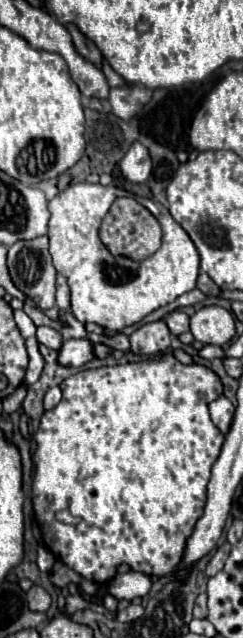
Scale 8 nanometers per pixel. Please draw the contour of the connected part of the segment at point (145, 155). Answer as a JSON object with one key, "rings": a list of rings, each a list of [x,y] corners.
{"rings":[[[134,142],[120,162],[120,170],[130,182],[146,182],[152,172],[152,158],[142,142]]]}

